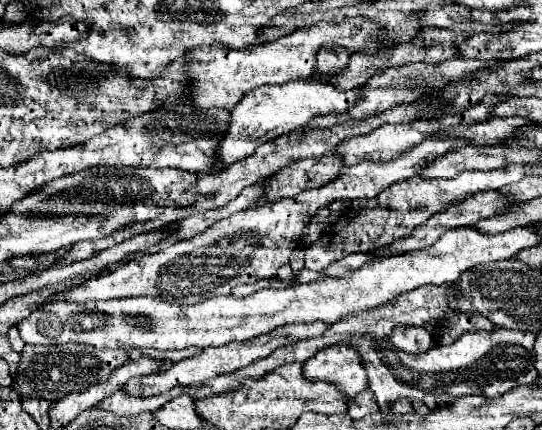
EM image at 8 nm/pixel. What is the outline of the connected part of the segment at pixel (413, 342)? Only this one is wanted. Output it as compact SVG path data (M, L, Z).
M397 327L391 333L391 341L405 353L425 353L425 349L433 347L433 337L423 327Z

